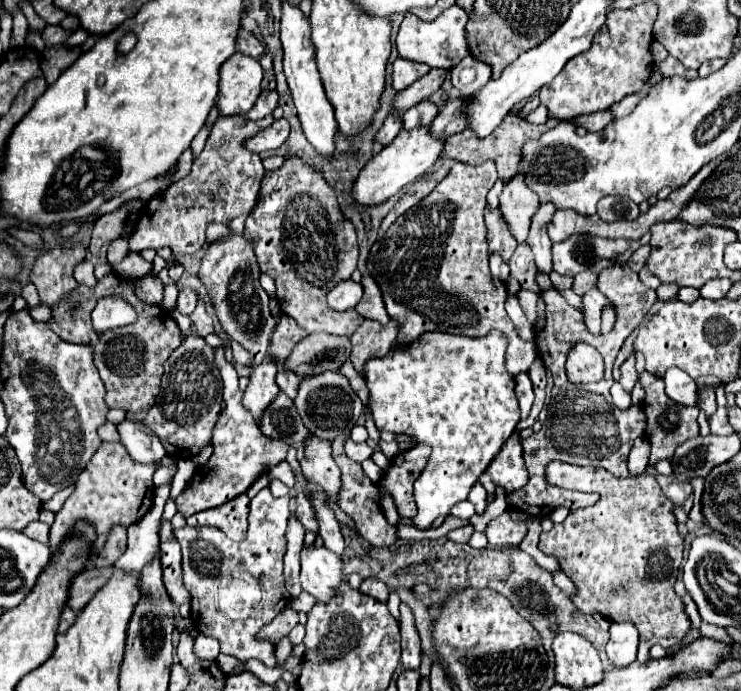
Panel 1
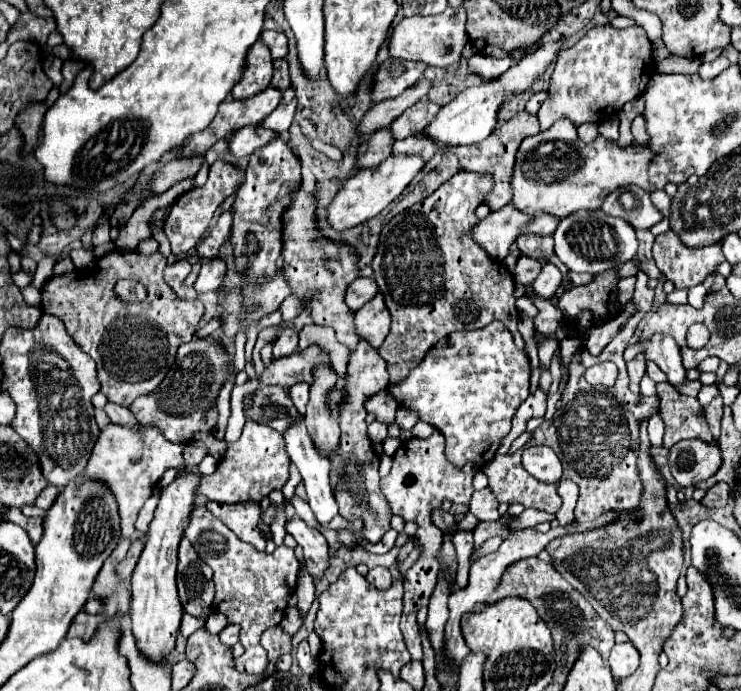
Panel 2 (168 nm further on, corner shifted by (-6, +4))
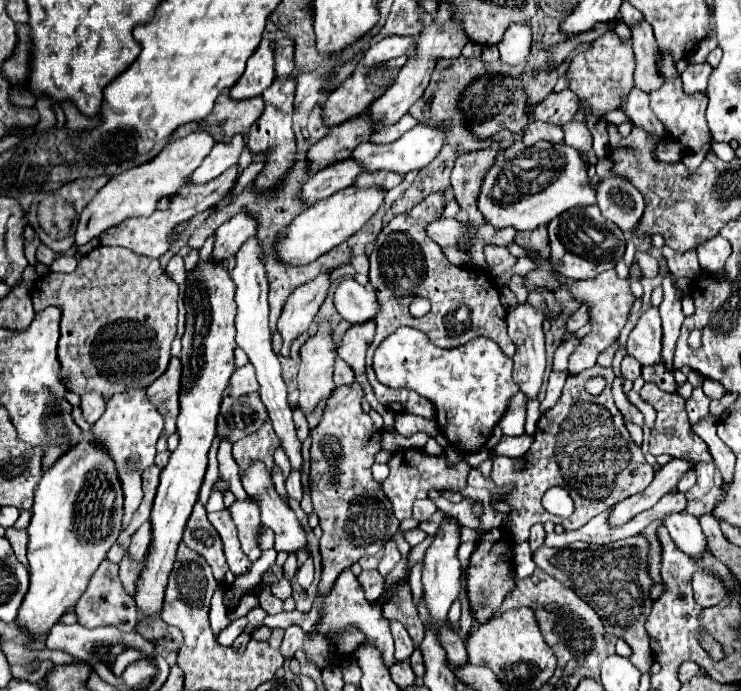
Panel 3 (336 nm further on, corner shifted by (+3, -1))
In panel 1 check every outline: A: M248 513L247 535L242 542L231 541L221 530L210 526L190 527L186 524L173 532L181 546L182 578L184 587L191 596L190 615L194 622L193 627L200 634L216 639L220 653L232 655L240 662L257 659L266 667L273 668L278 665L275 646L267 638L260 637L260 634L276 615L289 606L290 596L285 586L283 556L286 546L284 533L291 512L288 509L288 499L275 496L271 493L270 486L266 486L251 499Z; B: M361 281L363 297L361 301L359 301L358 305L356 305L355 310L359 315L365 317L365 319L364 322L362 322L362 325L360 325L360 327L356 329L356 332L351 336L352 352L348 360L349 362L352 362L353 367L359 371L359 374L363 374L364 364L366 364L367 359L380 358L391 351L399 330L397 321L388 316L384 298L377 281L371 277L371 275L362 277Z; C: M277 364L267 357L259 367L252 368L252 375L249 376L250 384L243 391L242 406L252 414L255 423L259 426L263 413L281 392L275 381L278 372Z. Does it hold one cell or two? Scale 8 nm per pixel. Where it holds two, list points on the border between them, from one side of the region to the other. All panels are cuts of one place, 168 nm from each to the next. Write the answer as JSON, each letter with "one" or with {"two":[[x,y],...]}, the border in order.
{"A":"one","B":{"two":[[390,317],[386,323],[365,318]]},"C":"one"}

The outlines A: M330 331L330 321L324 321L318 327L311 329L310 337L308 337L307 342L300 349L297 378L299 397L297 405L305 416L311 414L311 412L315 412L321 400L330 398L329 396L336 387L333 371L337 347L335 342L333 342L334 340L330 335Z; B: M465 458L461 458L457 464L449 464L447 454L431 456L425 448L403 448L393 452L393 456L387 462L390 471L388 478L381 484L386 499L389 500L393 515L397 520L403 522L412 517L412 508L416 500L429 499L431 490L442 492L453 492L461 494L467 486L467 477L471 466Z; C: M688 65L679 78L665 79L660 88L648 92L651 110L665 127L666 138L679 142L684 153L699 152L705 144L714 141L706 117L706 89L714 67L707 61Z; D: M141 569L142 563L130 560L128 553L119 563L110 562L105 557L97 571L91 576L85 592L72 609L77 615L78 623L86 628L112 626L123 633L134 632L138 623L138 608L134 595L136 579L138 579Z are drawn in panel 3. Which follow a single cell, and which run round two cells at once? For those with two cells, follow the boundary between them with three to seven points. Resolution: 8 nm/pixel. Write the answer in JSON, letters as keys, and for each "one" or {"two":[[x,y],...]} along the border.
{"A":"one","B":"one","C":{"two":[[680,78],[682,89],[687,94],[693,94],[696,91],[705,92]]},"D":{"two":[[118,563],[118,575],[123,588],[133,597]]}}

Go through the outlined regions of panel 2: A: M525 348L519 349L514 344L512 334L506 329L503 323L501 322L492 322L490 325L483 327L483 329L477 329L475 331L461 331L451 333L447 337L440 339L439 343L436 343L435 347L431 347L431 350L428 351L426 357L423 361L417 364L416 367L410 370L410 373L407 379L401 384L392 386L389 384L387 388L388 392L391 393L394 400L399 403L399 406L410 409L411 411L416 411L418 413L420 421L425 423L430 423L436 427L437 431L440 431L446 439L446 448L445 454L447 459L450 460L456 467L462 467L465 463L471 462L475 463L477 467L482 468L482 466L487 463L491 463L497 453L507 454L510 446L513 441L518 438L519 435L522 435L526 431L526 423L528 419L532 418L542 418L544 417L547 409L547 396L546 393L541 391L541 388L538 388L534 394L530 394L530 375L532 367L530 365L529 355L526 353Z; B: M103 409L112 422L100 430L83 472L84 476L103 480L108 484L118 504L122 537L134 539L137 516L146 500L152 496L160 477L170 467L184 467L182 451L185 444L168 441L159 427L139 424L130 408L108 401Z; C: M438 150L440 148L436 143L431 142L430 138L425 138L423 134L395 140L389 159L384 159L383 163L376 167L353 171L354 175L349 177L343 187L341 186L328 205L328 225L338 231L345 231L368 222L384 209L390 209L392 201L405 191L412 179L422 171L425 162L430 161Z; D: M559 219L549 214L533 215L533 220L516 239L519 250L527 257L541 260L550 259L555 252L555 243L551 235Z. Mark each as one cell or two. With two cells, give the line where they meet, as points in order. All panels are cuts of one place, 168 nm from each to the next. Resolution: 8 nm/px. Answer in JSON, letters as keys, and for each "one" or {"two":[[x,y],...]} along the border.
{"A":{"two":[[531,394],[515,411],[511,418],[510,428],[501,439],[496,450],[497,452]]},"B":{"two":[[110,422],[132,427],[139,425]]},"C":{"two":[[391,156],[396,154],[416,155],[424,162]]},"D":{"two":[[522,233],[536,234],[550,236]]}}

